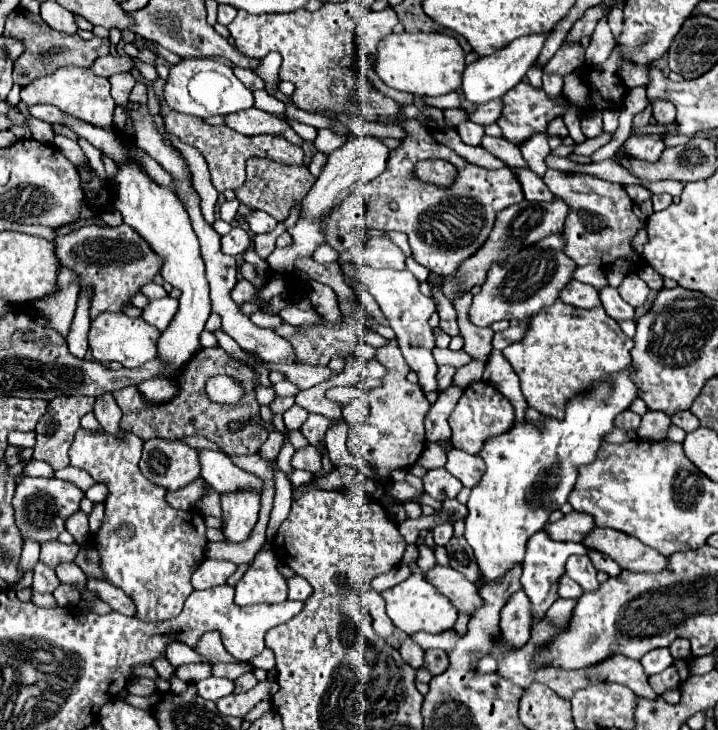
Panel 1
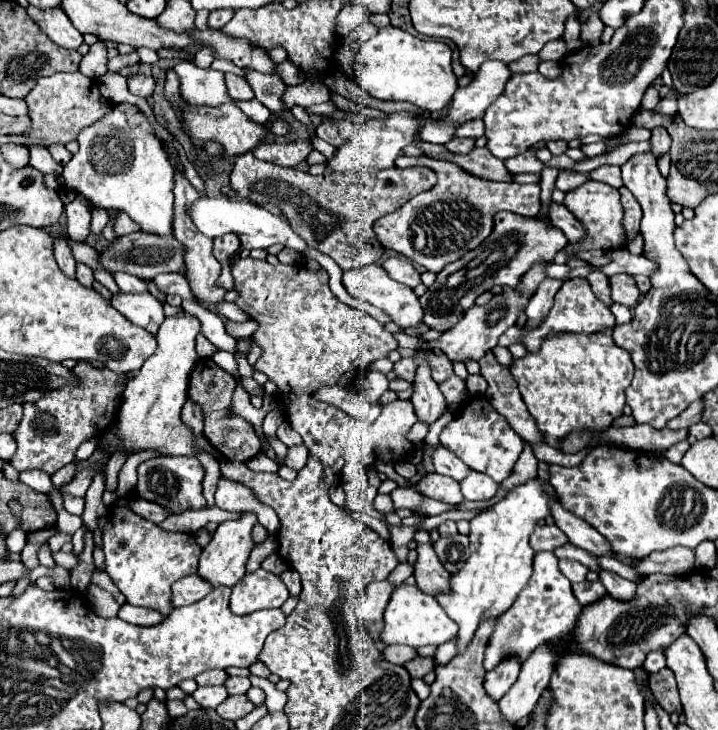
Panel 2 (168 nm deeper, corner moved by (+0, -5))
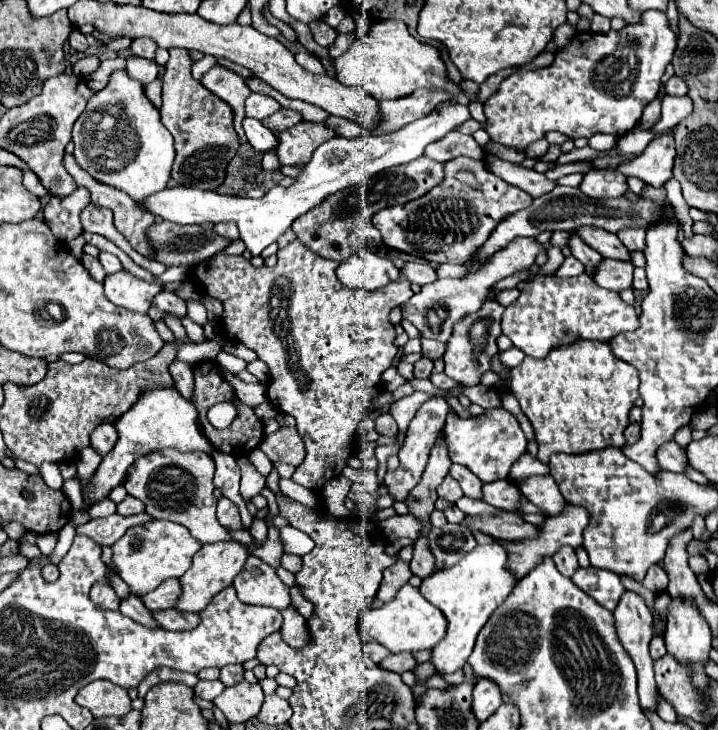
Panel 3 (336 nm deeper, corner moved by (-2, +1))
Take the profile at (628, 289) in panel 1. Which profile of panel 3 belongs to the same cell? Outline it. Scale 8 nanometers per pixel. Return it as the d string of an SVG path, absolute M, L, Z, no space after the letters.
M602 259L592 271L592 279L604 289L612 289L620 293L622 289L632 287L632 271L634 271L632 263L620 263L616 259Z

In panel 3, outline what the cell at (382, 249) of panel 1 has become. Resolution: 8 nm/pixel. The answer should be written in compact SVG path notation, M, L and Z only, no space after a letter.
M410 261L404 265L402 269L402 275L410 281L410 283L418 283L418 285L428 285L428 283L434 283L438 277L436 277L436 267L432 267L430 263L426 261Z

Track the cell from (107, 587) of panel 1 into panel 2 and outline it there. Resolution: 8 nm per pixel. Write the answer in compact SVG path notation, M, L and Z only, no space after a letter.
M124 603L118 611L118 617L126 623L134 623L134 625L154 625L158 621L162 621L164 617L160 613L154 613L150 609L142 609L142 607L134 607L130 603Z

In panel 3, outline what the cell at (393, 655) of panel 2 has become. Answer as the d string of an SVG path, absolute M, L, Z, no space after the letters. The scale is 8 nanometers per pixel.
M370 641L364 645L364 655L368 655L374 663L380 663L384 657L390 655L390 651L386 647L380 647L380 643L376 641Z

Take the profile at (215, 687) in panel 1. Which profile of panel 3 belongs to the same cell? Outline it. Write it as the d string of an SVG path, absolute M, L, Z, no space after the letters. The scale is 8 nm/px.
M199 680L198 683L196 683L196 687L194 687L196 697L206 699L206 701L216 699L216 697L218 697L222 691L224 691L224 685L220 683L220 680Z

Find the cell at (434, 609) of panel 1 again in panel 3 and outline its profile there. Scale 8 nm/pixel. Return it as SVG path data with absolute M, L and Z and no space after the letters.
M408 583L398 591L398 597L394 601L384 603L382 607L376 609L368 609L362 615L362 621L368 635L386 649L390 649L392 653L402 651L416 653L422 649L432 649L444 637L444 615L440 615L440 609L432 607L432 603L428 603L420 595L420 589Z

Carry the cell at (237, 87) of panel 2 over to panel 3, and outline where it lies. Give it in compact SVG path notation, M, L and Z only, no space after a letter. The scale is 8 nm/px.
M214 65L208 73L204 73L202 81L200 81L208 91L212 91L216 97L220 97L222 101L226 101L232 109L234 109L234 129L238 133L238 141L240 145L244 145L248 139L244 135L242 129L242 121L244 121L244 101L250 95L250 89L246 87L244 79L240 75L236 75L234 71Z

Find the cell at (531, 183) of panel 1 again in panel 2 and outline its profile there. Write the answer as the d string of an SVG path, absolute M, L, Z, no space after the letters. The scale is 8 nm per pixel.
M552 201L548 205L548 217L554 223L554 227L566 233L568 241L578 241L578 237L582 237L582 225L578 225L578 219L564 205Z

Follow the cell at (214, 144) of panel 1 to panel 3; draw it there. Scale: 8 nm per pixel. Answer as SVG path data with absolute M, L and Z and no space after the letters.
M302 121L296 127L290 127L288 131L282 131L278 135L280 143L276 149L276 155L282 165L296 165L296 167L306 167L308 161L312 159L314 149L332 139L336 133L328 129L324 123L312 123L312 121Z

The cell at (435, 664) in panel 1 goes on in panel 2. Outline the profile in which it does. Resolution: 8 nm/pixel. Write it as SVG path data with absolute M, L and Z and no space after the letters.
M416 657L414 661L408 661L404 667L410 671L412 679L422 679L426 673L434 671L434 659L432 657Z

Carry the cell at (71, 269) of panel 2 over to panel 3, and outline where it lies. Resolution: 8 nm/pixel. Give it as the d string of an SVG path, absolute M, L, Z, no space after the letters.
M78 187L68 197L52 197L44 207L44 221L52 229L52 233L70 243L82 233L80 211L90 203L90 193L86 187Z

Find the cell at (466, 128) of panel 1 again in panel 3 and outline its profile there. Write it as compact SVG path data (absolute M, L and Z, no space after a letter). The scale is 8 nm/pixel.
M450 131L444 139L430 143L426 147L424 155L434 159L434 161L440 161L440 163L446 163L446 161L450 161L454 157L460 157L460 155L476 159L476 161L486 159L482 147L474 141L474 137L468 137L468 135L460 133L460 131Z

